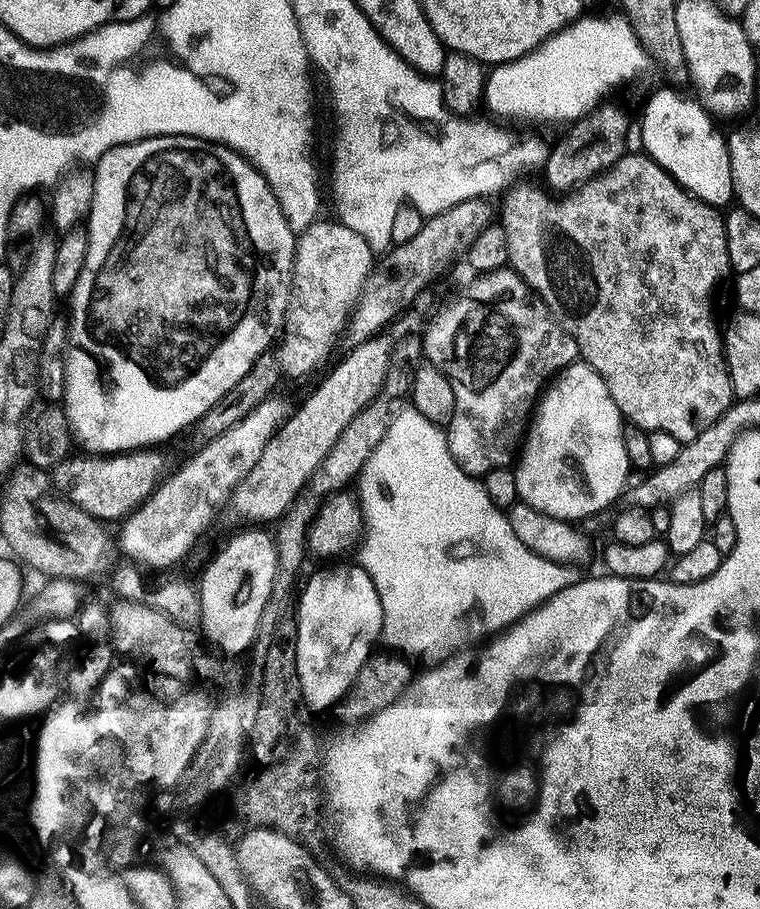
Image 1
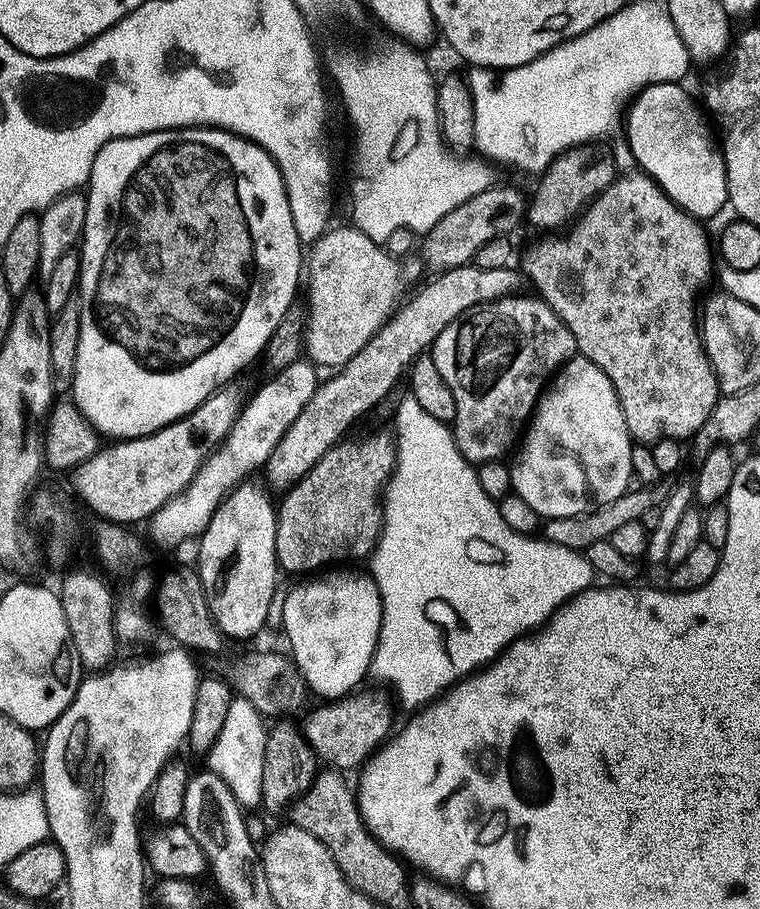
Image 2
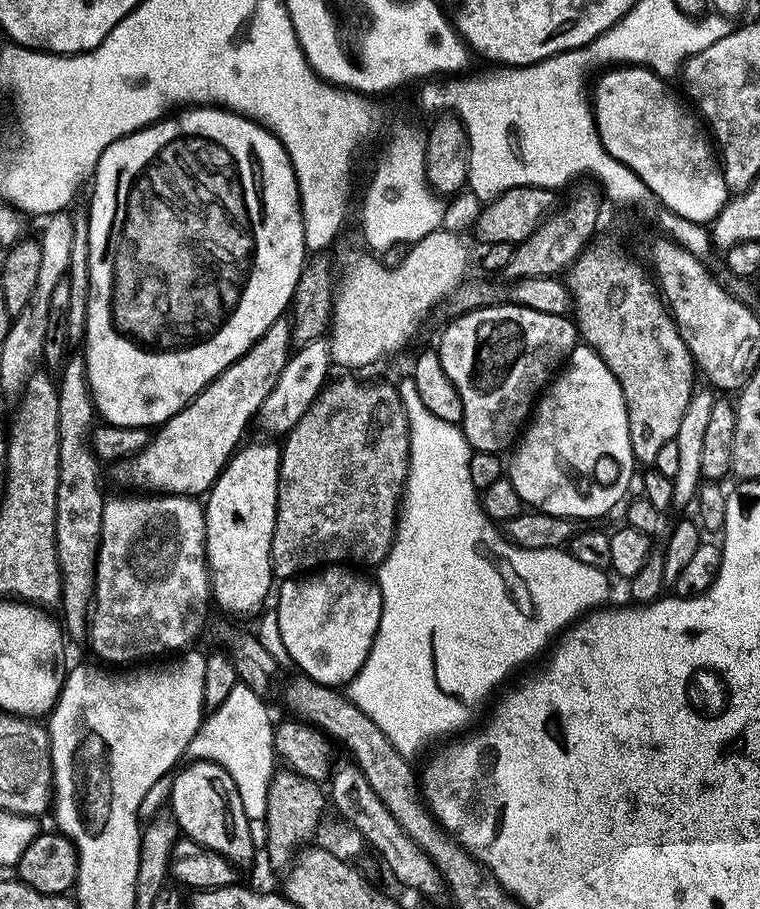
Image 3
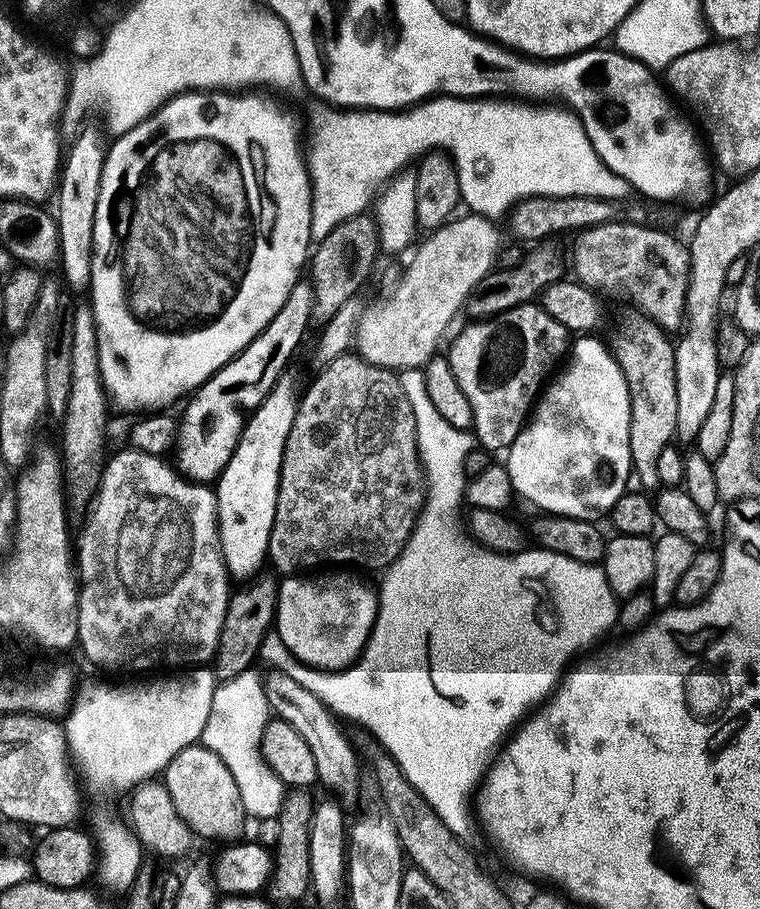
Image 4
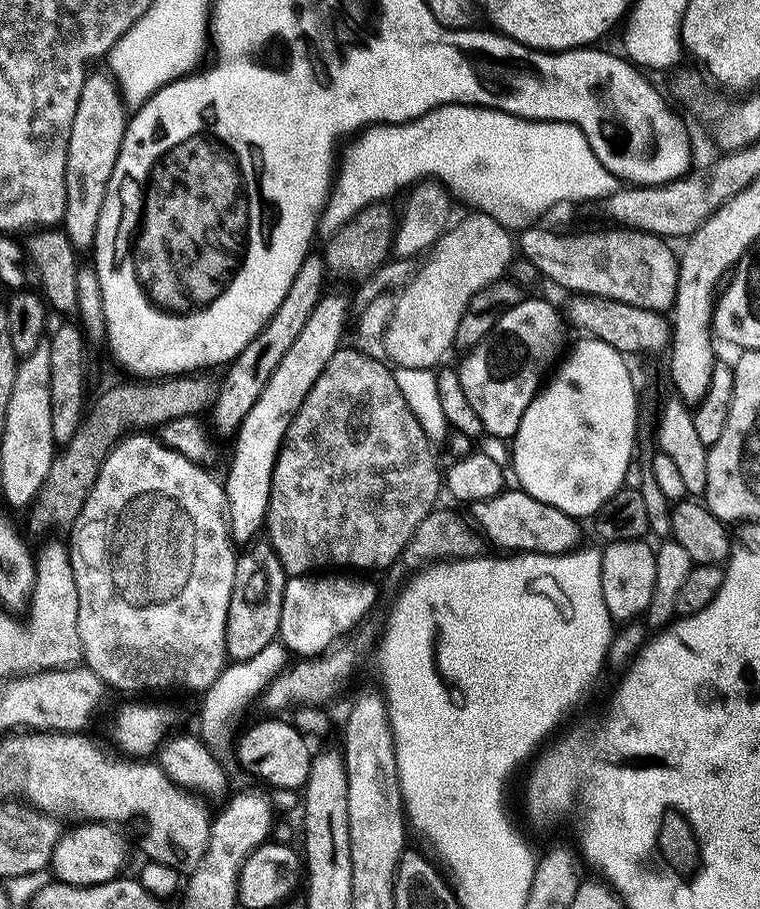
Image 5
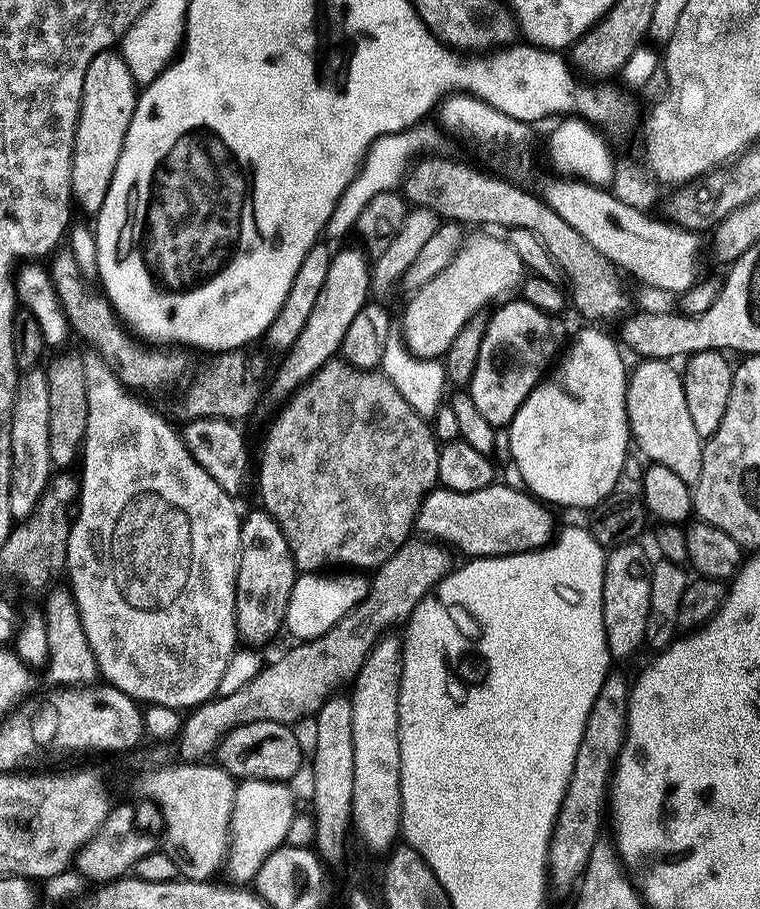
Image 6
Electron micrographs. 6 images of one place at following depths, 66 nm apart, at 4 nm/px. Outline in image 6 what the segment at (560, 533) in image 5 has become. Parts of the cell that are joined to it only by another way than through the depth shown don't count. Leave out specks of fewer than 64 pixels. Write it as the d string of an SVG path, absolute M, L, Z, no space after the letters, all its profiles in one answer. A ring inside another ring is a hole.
M495 482L477 493L454 493L437 486L430 497L434 538L457 553L466 552L468 557L478 560L521 556L549 547L558 536L557 513L535 496L517 488Z

